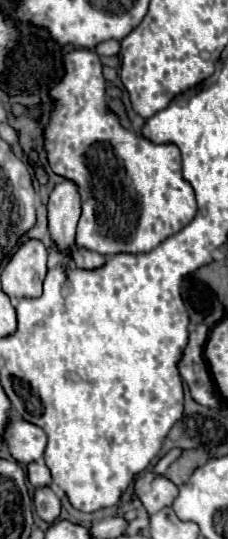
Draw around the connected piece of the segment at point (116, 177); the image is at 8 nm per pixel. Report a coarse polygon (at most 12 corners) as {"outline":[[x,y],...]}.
{"outline":[[97,53],[65,55],[49,167],[77,245],[151,251],[197,213],[181,155],[123,129]]}

